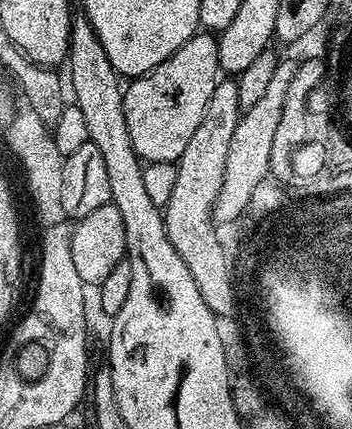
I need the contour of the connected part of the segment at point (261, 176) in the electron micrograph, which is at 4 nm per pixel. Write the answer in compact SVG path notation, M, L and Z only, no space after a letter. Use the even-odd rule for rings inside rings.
M296 60L279 63L275 67L275 75L271 75L271 83L267 83L267 91L263 91L255 102L255 107L244 110L237 120L235 135L231 135L231 147L227 147L227 167L223 171L223 187L213 205L213 216L218 222L233 221L237 216L244 214L249 208L249 203L258 196L258 190L266 184L270 176L269 164L271 163L271 143L275 141L275 130L279 127L279 118L283 116L283 99L287 95L287 87L291 87L291 79L295 75L298 62Z

